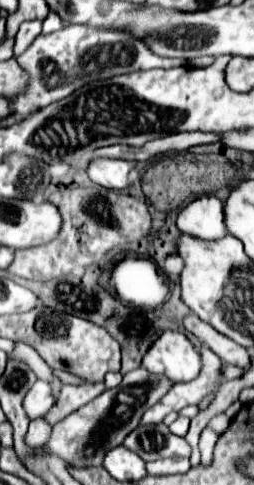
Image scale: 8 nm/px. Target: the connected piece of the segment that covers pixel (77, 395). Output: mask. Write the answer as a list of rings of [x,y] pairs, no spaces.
[[[65,384],[65,386],[61,386],[59,402],[57,402],[57,404],[49,410],[49,414],[45,416],[47,422],[55,424],[59,418],[65,418],[67,414],[75,412],[77,408],[81,408],[81,406],[85,406],[87,402],[91,402],[93,398],[97,398],[103,390],[105,390],[103,384],[81,384],[81,386]]]

